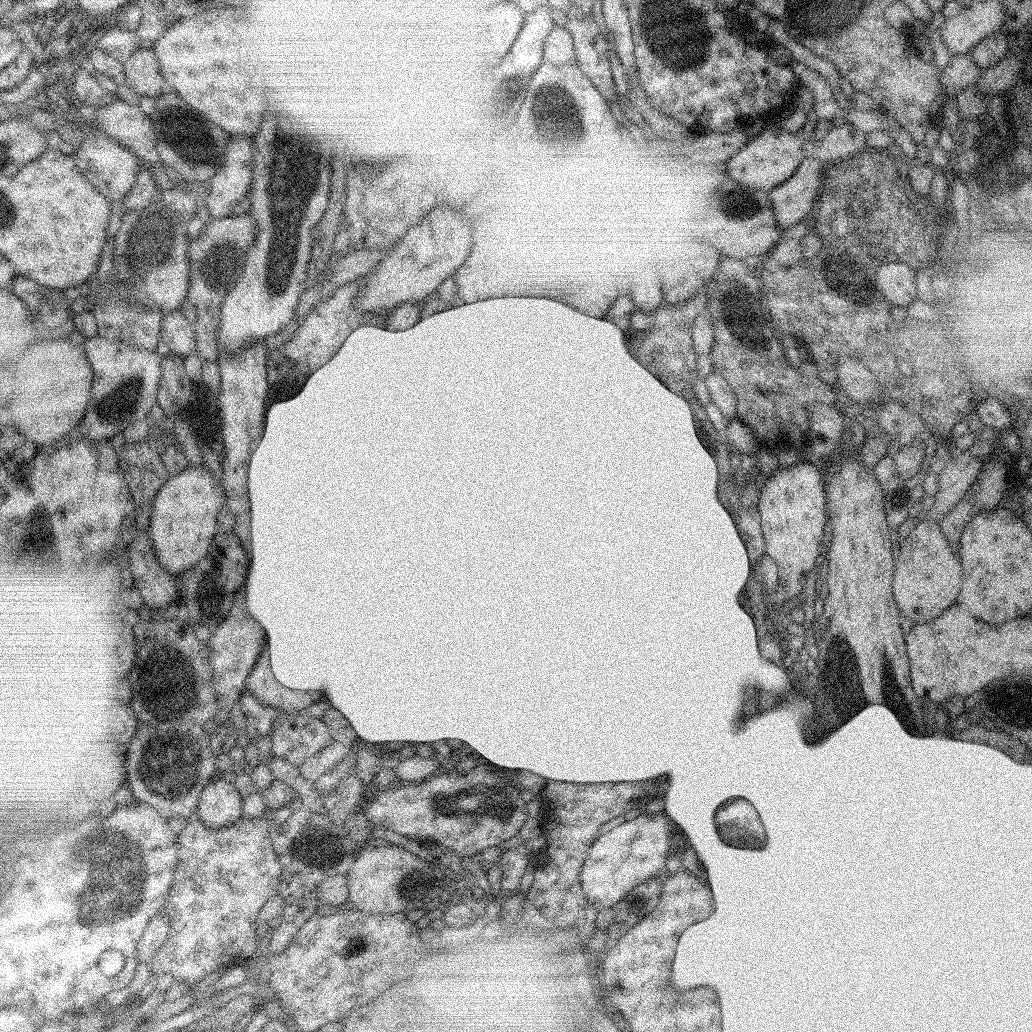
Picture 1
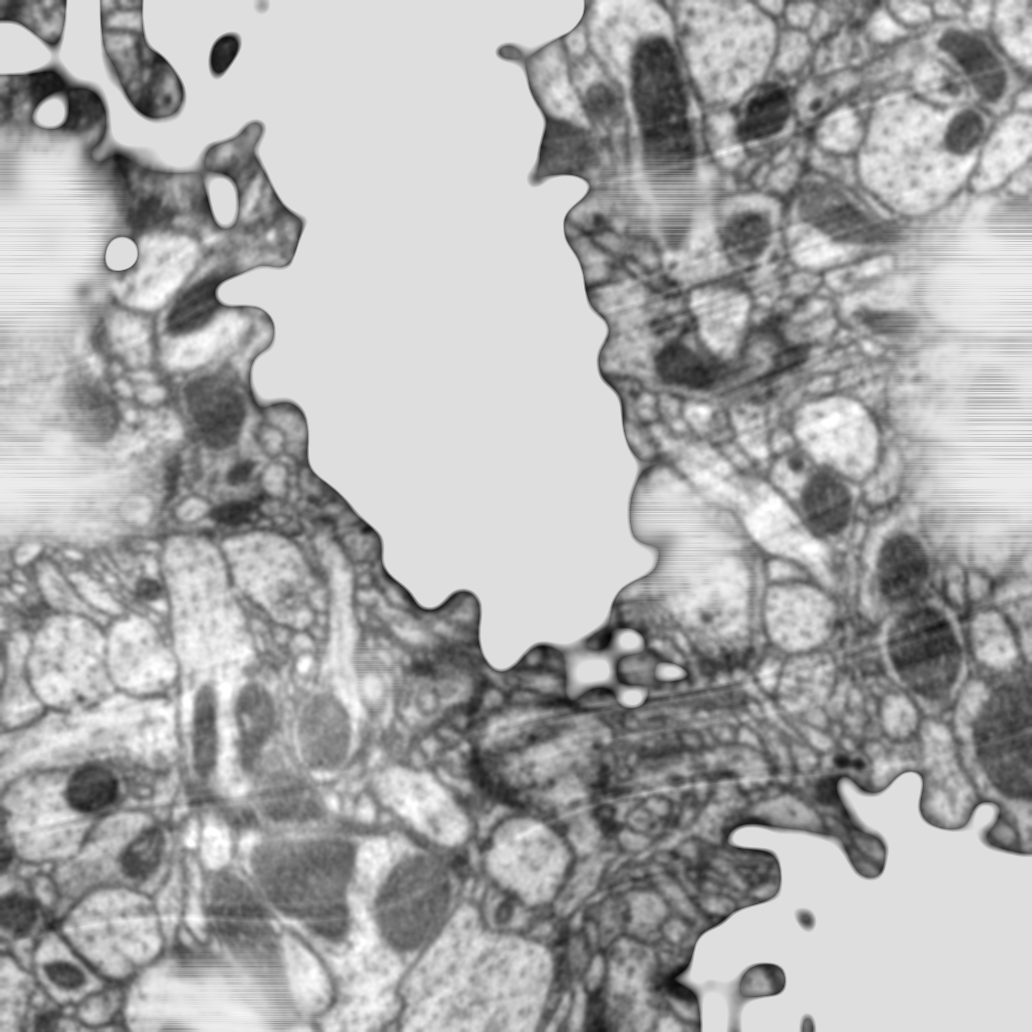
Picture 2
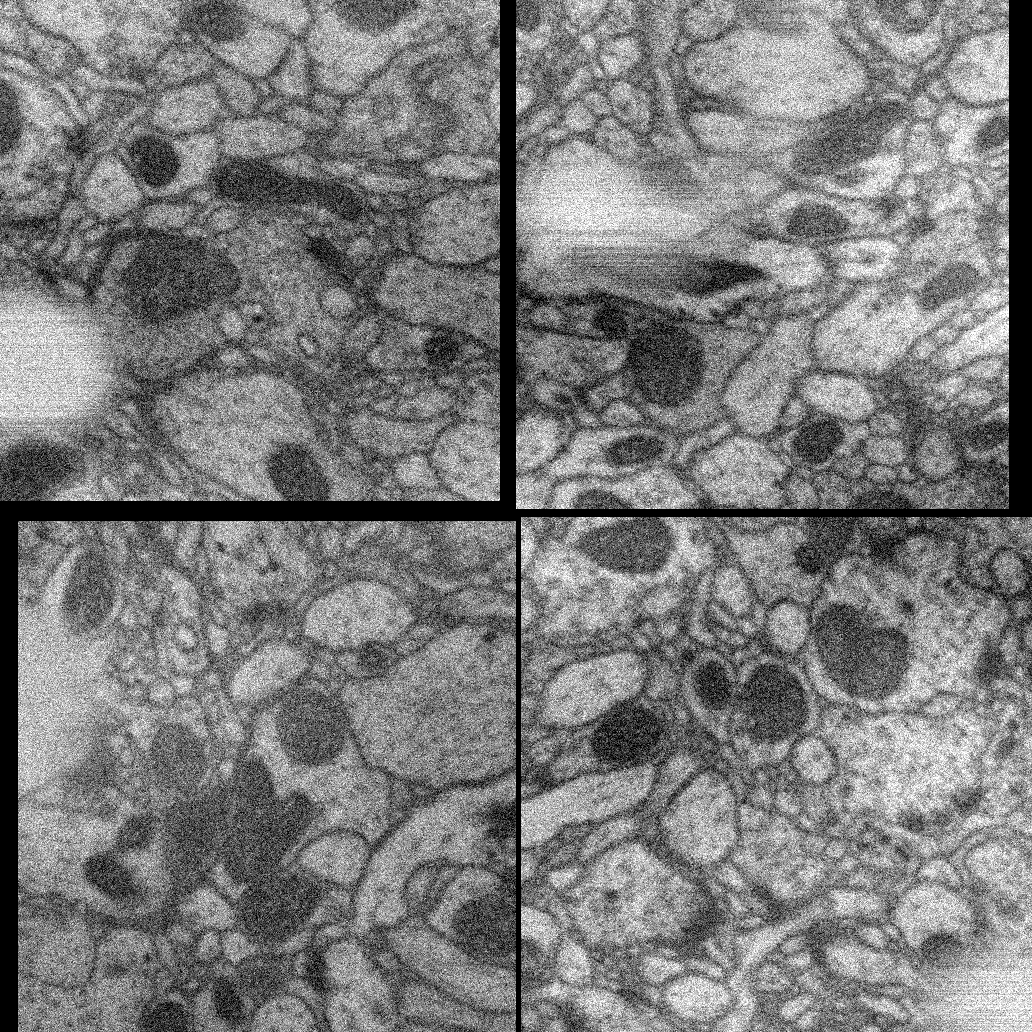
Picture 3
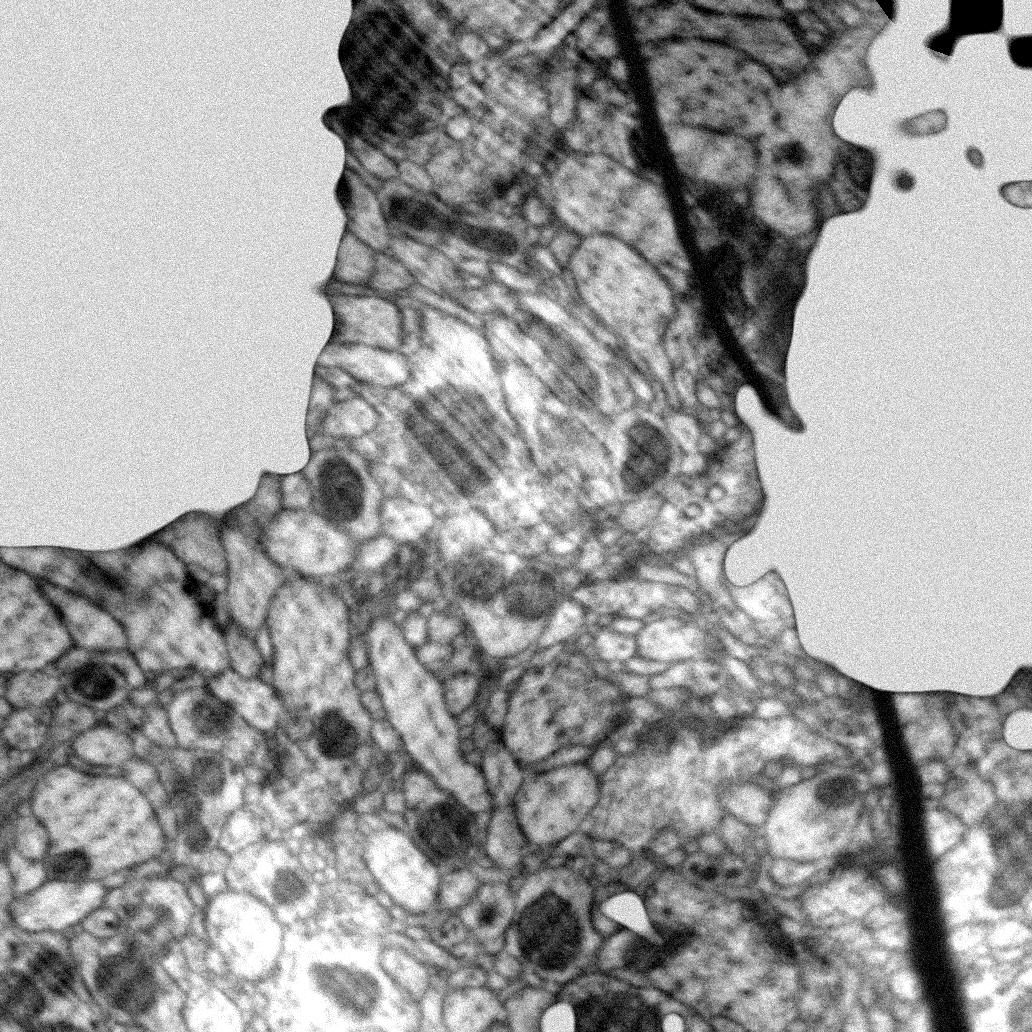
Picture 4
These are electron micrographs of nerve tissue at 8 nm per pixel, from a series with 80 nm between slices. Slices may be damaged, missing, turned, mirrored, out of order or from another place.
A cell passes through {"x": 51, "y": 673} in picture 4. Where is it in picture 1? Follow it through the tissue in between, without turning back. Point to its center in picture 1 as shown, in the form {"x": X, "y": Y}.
{"x": 146, "y": 79}

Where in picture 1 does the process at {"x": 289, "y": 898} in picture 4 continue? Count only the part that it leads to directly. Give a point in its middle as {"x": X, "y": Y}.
{"x": 125, "y": 378}

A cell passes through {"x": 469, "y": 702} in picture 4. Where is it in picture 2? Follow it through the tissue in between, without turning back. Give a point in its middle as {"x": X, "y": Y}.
{"x": 667, "y": 488}

